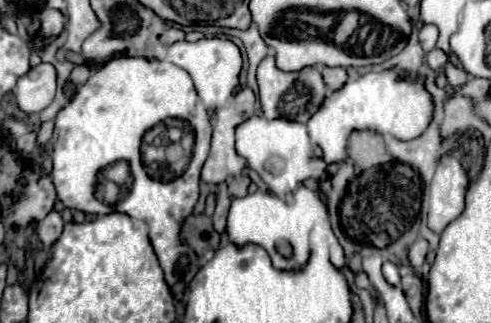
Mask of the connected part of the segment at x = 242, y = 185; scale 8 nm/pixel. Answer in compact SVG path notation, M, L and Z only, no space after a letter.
M246 172L234 176L234 178L228 182L228 192L230 192L230 196L234 196L234 198L246 196L246 194L248 194L248 184L250 184L250 178L248 178Z

